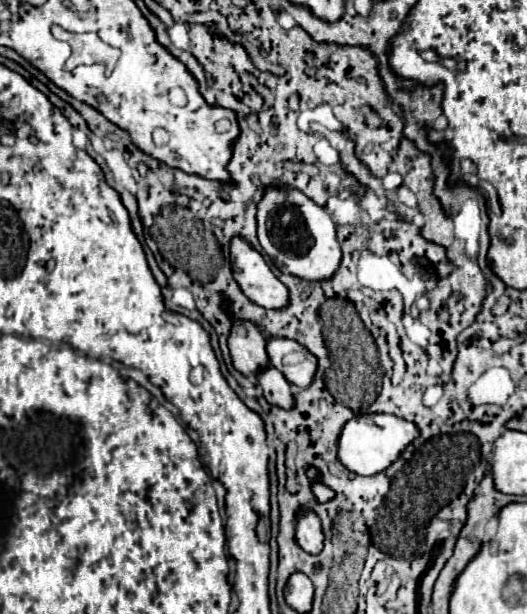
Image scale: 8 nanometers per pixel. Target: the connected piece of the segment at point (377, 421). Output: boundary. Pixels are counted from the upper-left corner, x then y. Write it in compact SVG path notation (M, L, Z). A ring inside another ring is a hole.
M367 413L351 419L339 439L339 459L341 463L357 473L357 475L377 475L379 471L385 471L399 455L405 451L405 447L419 437L419 427L415 423L409 423L395 415L377 415Z

